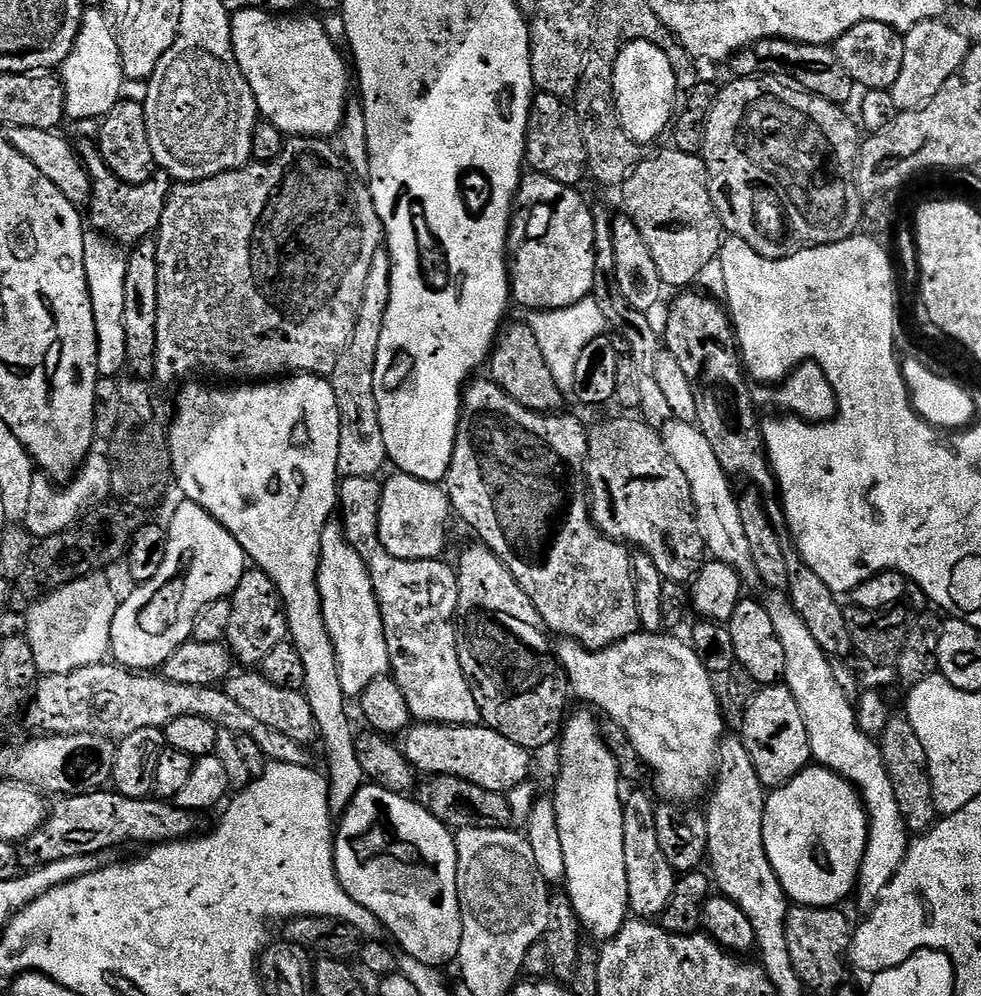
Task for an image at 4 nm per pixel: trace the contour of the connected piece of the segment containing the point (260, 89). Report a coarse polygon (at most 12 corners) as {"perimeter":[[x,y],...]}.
{"perimeter":[[231,13],[234,58],[285,137],[331,138],[350,99],[322,21]]}

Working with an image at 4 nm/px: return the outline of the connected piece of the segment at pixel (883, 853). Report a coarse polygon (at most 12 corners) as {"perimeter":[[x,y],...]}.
{"perimeter":[[792,604],[766,607],[812,759],[868,816],[858,896],[883,897],[910,847],[879,743]]}

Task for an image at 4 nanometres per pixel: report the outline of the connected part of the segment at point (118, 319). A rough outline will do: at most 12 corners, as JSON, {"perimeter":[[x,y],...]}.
{"perimeter":[[83,236],[101,377],[125,369],[127,252]]}

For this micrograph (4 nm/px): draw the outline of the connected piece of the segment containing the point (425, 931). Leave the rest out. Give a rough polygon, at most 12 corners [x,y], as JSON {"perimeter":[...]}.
{"perimeter":[[368,782],[334,828],[341,886],[399,951],[462,946],[453,829]]}

